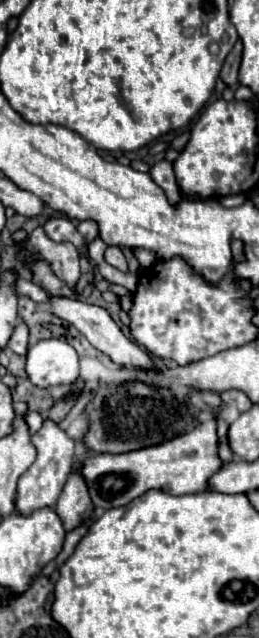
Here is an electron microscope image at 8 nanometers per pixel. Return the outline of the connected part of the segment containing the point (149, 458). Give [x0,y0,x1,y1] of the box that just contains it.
[81,419,221,509]

